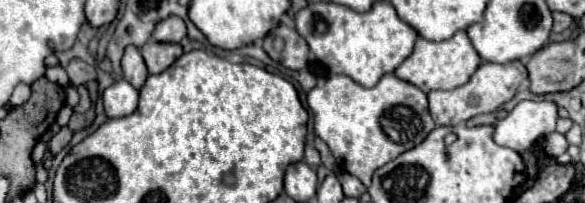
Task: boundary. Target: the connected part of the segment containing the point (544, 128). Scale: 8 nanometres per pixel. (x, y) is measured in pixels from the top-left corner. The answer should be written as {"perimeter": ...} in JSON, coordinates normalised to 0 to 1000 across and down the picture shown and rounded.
{"perimeter":[[[889,498],[848,606],[844,695],[892,754],[923,675],[940,665],[950,635],[950,596],[954,517],[947,498]]]}

